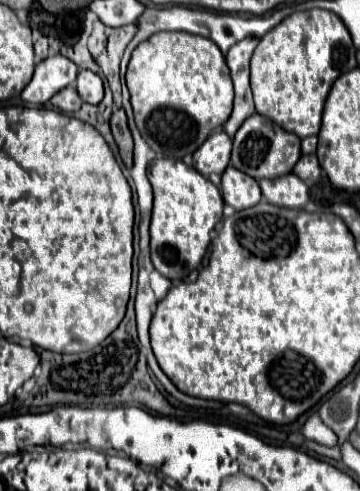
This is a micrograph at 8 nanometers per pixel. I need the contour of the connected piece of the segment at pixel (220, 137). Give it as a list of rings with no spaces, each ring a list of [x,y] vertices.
[[[214,131],[194,153],[194,169],[204,177],[210,173],[224,173],[230,163],[230,151],[232,139],[224,131]]]

